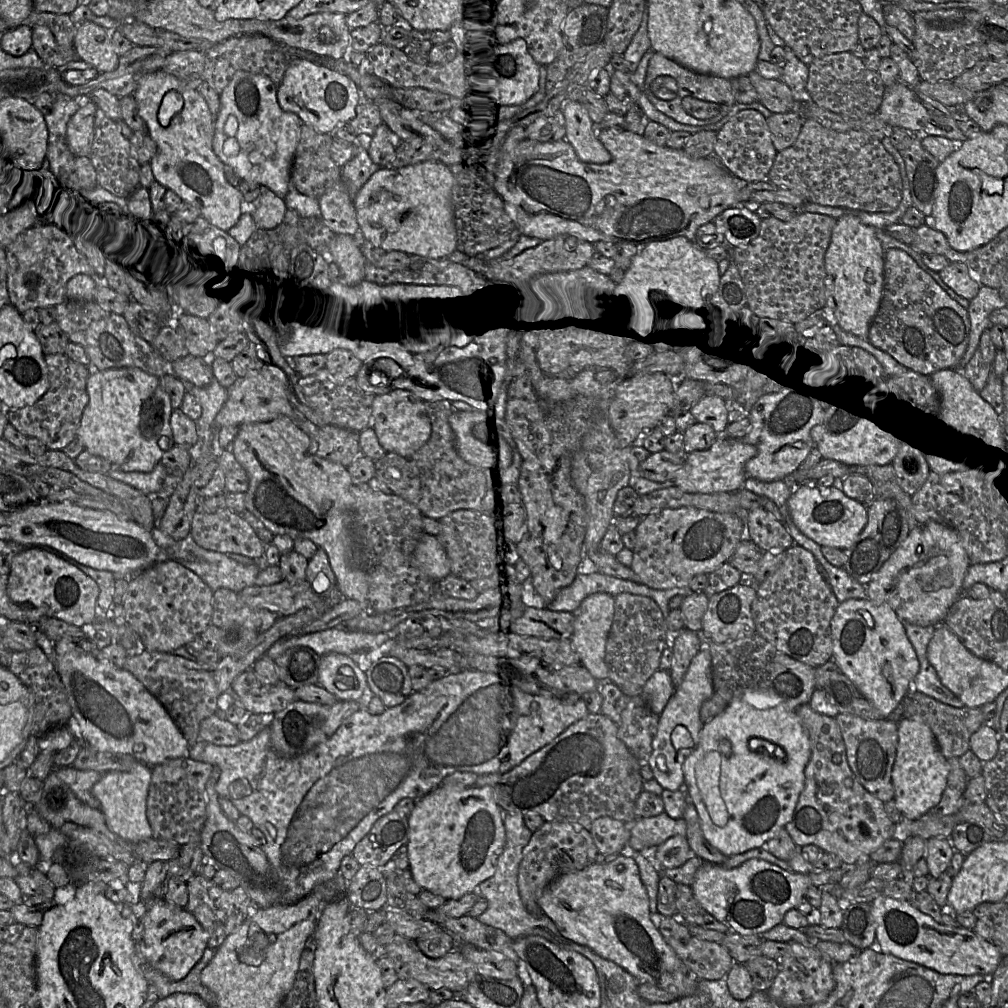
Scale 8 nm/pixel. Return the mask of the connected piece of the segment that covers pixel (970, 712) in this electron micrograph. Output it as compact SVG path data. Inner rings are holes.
M914 688L903 699L902 718L921 720L933 732L937 745L946 759L960 758L970 749L970 737L985 723L980 708L955 708L939 702Z

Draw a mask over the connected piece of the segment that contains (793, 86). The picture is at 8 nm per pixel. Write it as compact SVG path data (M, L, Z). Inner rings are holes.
M787 45L785 51L785 64L782 68L780 80L791 90L794 100L800 105L813 102L806 84L809 75L808 65L797 58L793 50Z

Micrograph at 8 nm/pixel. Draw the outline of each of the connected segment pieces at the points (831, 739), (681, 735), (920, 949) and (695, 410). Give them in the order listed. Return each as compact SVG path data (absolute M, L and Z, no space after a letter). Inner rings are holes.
M809 703L799 706L796 714L807 731L811 756L804 770L804 789L792 819L784 828L798 848L816 845L837 855L846 865L869 859L872 852L893 836L895 824L889 819L884 802L868 792L851 770L835 717L814 711Z
M702 648L693 658L682 683L675 689L674 695L659 716L658 730L652 741L653 750L648 763L655 779L664 789L687 793L683 764L698 747L704 725L700 719L700 708L714 692L711 654L707 648Z
M878 897L871 903L876 923L876 941L882 953L915 962L941 974L992 976L1003 956L990 941L974 930L936 922L907 901Z
M705 394L689 411L696 422L710 425L718 435L725 432L728 425L727 400L716 395Z

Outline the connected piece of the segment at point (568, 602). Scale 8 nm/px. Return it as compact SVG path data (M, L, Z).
M595 571L589 574L578 574L569 586L558 592L554 600L546 608L551 611L573 613L578 609L584 599L592 594L601 592L608 593L613 597L621 593L647 596L658 604L666 623L670 612L670 600L676 595L686 597L693 593L689 587L658 590L634 581Z

